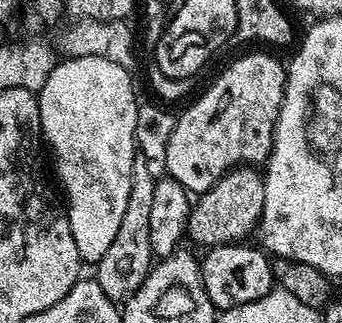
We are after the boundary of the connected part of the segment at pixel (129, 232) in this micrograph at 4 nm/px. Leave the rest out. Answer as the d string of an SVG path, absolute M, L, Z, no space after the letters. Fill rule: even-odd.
M143 155L136 156L133 171L133 187L129 191L129 204L125 207L125 215L121 218L121 228L113 238L109 251L101 255L94 266L94 280L99 282L101 291L113 302L123 303L132 293L136 293L145 283L147 273L153 264L153 254L149 247L149 218L153 216L153 187L156 174L151 174Z

